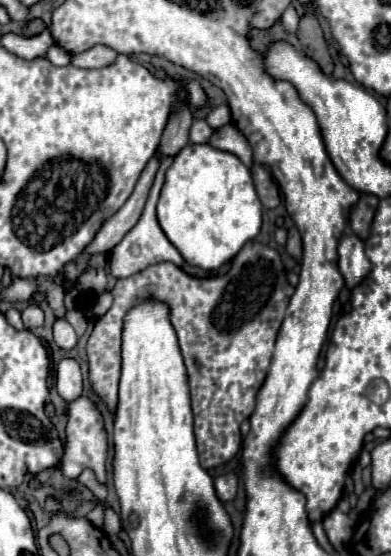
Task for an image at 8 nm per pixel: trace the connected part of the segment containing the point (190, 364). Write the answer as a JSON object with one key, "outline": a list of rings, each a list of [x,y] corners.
{"outline":[[[249,241],[233,259],[229,273],[221,277],[197,279],[181,271],[175,263],[157,263],[127,279],[119,279],[111,293],[113,305],[97,319],[87,341],[89,381],[93,391],[101,395],[111,411],[115,411],[121,375],[123,317],[145,295],[167,301],[189,373],[201,465],[203,469],[211,469],[231,461],[241,449],[239,423],[255,409],[255,395],[265,381],[275,337],[283,323],[289,297],[293,295],[279,253],[263,243]]]}

